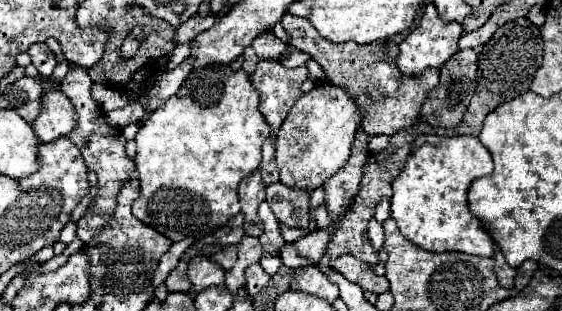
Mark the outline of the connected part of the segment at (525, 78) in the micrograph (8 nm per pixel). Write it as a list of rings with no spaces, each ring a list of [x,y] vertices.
[[[516,18],[500,26],[478,54],[476,92],[470,102],[472,112],[468,112],[468,116],[472,116],[472,120],[468,120],[468,128],[476,132],[476,124],[484,120],[484,112],[492,112],[496,106],[528,92],[534,72],[540,68],[540,64],[542,64],[542,36],[538,26],[534,26],[528,18]]]

